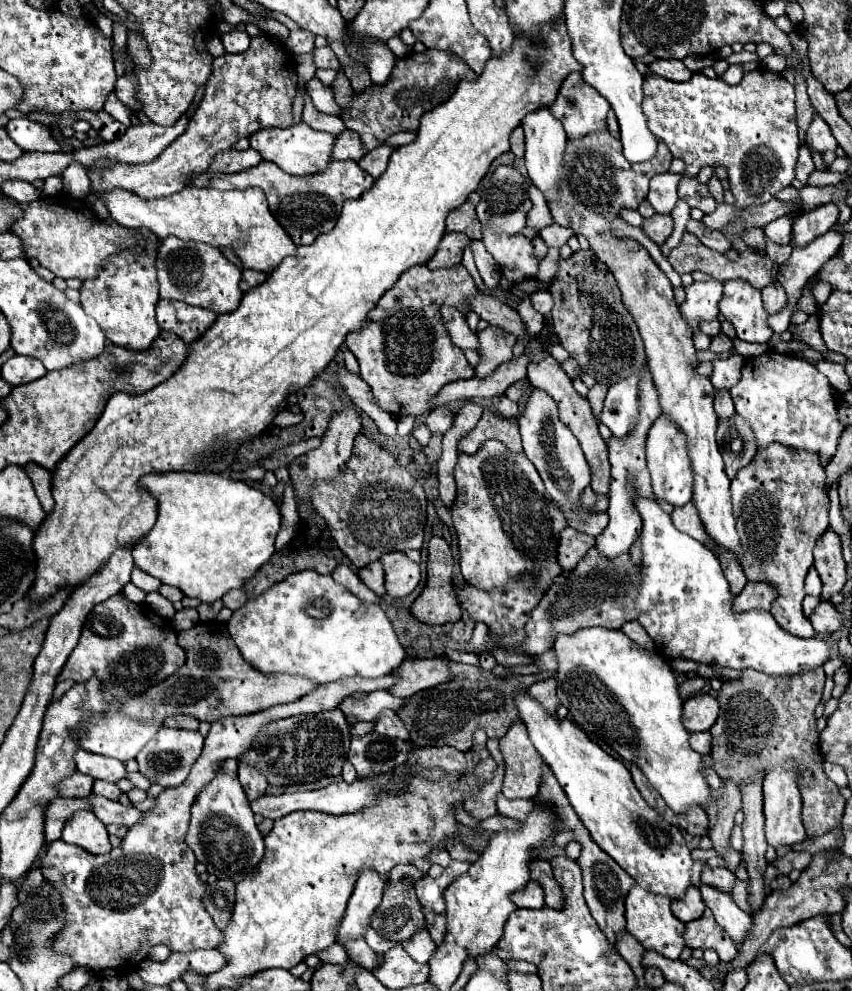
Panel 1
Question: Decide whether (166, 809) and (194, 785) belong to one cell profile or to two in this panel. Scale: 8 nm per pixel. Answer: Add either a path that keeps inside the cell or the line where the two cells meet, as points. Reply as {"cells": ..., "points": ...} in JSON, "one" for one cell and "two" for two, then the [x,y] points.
{"cells":"one","points":[[176,794]]}

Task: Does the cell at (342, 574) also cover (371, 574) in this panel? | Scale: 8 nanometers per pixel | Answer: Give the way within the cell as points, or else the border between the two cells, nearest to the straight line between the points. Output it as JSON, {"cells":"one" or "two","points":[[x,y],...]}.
{"cells":"two","points":[[358,572],[359,578],[363,580],[364,585],[367,585],[371,590],[373,590],[373,592],[375,592],[375,594],[378,594],[381,598]]}

